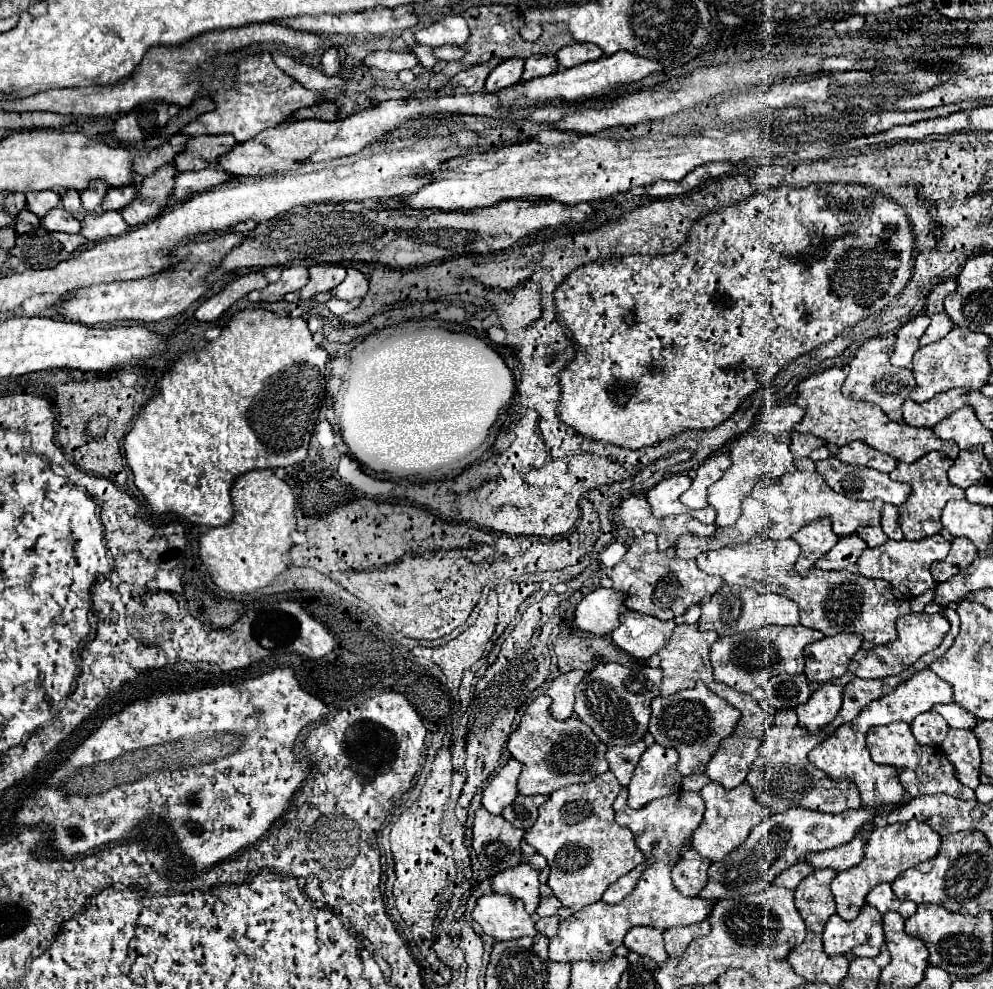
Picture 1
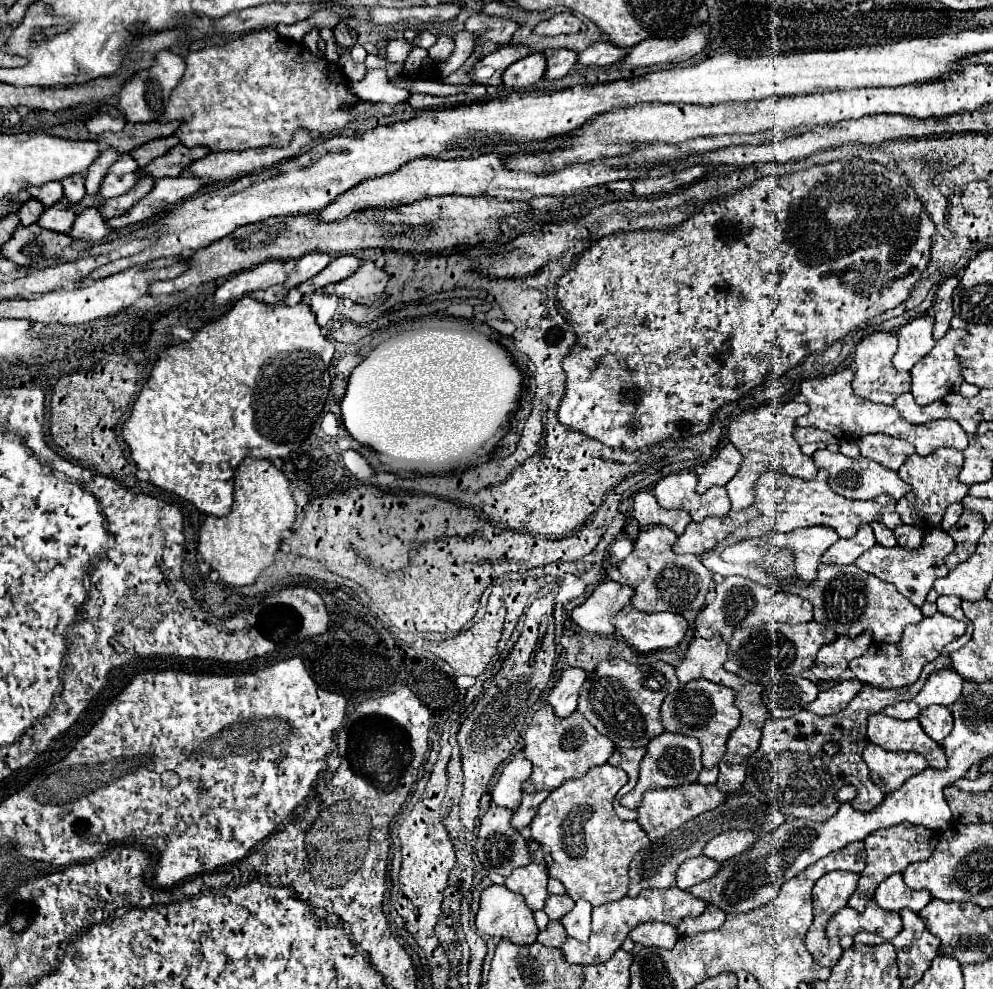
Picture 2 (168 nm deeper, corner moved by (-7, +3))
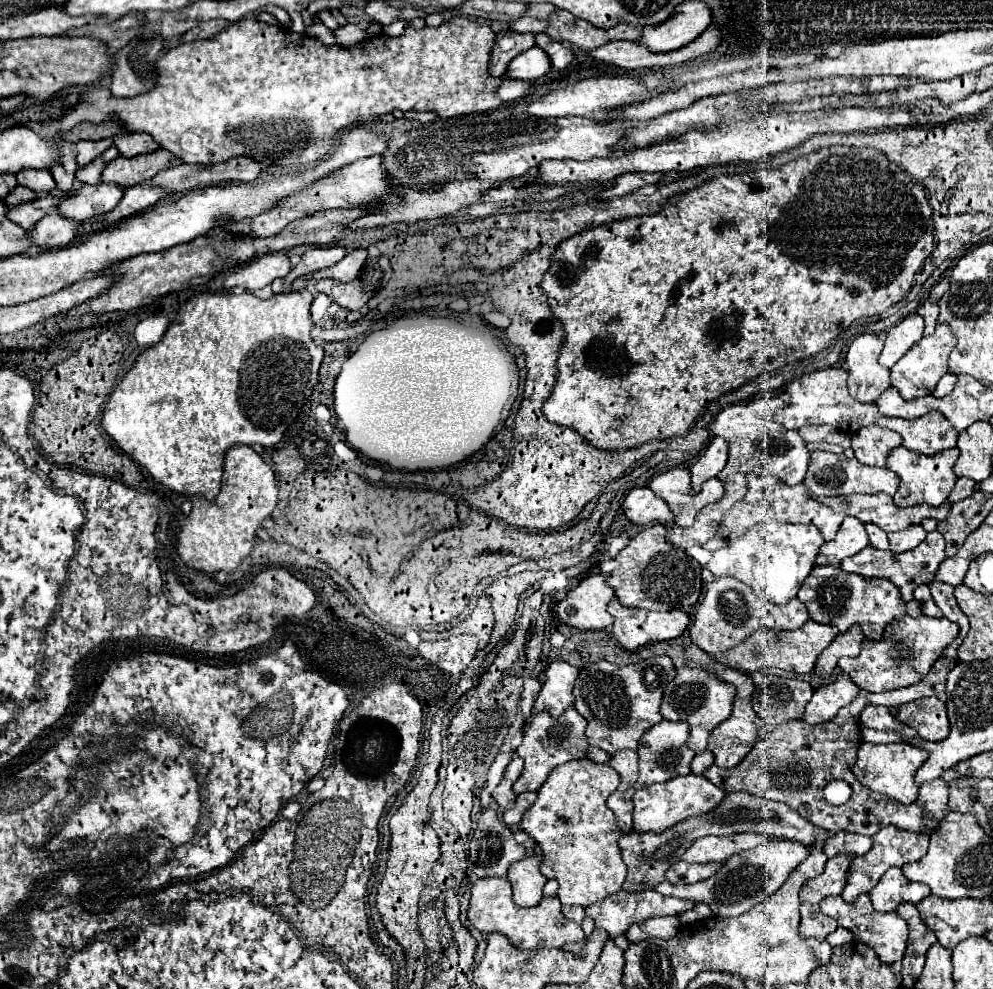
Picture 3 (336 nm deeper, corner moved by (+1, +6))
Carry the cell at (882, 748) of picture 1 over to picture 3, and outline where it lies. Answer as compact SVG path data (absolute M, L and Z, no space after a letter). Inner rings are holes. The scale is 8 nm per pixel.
M867 705L861 715L859 715L859 721L865 725L865 727L871 727L871 729L877 729L877 731L897 731L897 733L903 733L907 737L913 737L915 733L911 731L911 727L903 727L903 723L899 723L887 707L883 705Z

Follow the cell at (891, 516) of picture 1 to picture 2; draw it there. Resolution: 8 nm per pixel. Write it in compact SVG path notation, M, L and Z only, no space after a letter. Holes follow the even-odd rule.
M897 526L895 528L895 538L897 538L897 544L899 546L905 546L905 548L917 548L921 544L921 538L923 538L923 530L917 528L917 526Z

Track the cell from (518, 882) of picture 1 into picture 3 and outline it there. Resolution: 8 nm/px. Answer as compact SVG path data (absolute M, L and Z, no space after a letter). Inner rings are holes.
M531 855L521 861L515 861L509 867L507 879L513 887L513 899L521 907L531 907L543 897L543 885L547 883L547 879L539 871L541 859L541 855Z

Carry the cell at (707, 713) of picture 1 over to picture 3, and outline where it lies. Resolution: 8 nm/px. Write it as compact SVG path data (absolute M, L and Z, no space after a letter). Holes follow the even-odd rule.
M681 667L677 669L675 679L665 689L661 715L667 721L687 721L689 723L689 747L695 753L701 753L707 749L707 737L711 729L715 729L721 721L725 721L731 715L733 699L735 699L735 687L719 679L715 673L709 673L703 669Z

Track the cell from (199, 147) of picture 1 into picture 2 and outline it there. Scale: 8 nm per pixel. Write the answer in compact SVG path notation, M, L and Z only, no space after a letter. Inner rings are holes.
M177 144L175 148L171 148L163 158L157 158L155 162L151 162L151 166L147 168L139 168L139 174L151 174L153 178L165 178L165 176L181 176L195 160L203 158L209 152L207 146L195 146L195 148L187 148L183 144Z

